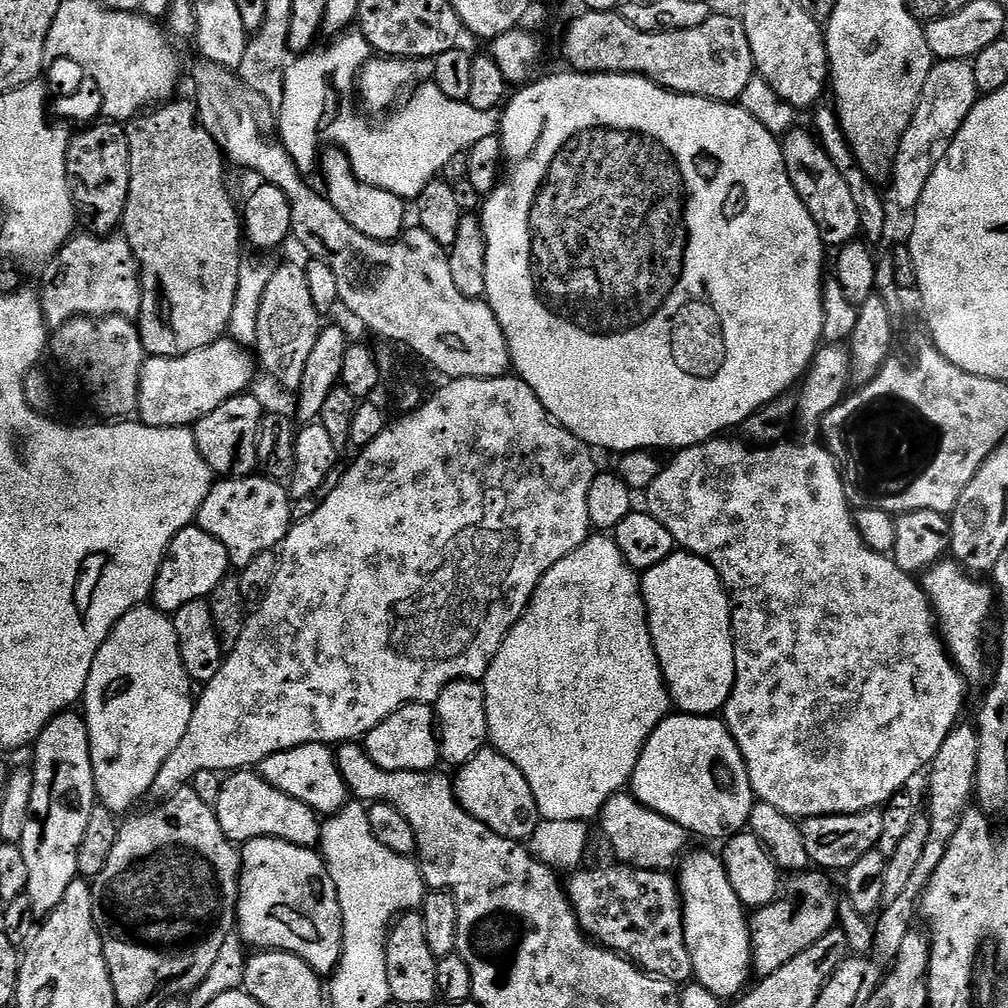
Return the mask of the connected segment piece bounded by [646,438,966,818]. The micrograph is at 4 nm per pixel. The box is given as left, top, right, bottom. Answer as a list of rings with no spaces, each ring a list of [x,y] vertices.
[[[711,438],[705,440],[702,444],[692,444],[689,448],[679,449],[675,453],[676,456],[669,464],[665,463],[661,467],[660,472],[654,478],[652,485],[647,488],[646,496],[648,496],[648,504],[646,510],[651,516],[656,516],[658,522],[662,522],[662,526],[666,526],[666,530],[670,530],[670,534],[676,539],[677,545],[685,552],[693,552],[696,556],[701,556],[706,562],[710,562],[710,566],[714,566],[714,570],[718,570],[720,580],[724,584],[725,590],[728,592],[728,599],[732,602],[732,637],[734,638],[734,662],[736,663],[736,681],[734,682],[733,692],[729,696],[729,700],[724,704],[722,709],[722,719],[725,726],[730,730],[730,734],[734,738],[734,742],[738,746],[738,750],[742,754],[742,758],[746,762],[746,770],[750,778],[750,786],[757,801],[775,806],[776,809],[782,810],[782,814],[793,818],[805,818],[810,816],[829,816],[830,814],[854,814],[855,812],[866,812],[869,810],[879,809],[881,806],[888,803],[893,796],[901,791],[900,788],[915,772],[923,773],[925,769],[931,765],[932,760],[938,754],[938,750],[942,746],[942,742],[946,738],[946,734],[950,734],[950,730],[955,728],[958,721],[961,719],[960,711],[964,708],[964,688],[966,689],[966,681],[960,675],[956,664],[948,655],[948,650],[944,646],[944,641],[938,631],[935,615],[932,611],[932,603],[928,600],[928,595],[924,593],[923,587],[918,583],[915,575],[903,572],[901,568],[892,559],[891,555],[875,552],[866,546],[866,542],[862,542],[862,534],[858,534],[856,529],[856,521],[854,519],[853,509],[848,503],[846,494],[844,493],[844,477],[840,475],[840,466],[835,458],[829,454],[828,449],[823,443],[817,444],[784,444],[785,442],[768,442],[763,446],[753,446],[751,443],[745,442],[743,439],[735,438],[736,440],[724,440],[728,438]]]

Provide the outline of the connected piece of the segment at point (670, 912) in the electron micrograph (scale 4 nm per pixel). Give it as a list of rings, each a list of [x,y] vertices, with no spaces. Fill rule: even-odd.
[[[619,862],[613,863],[613,868],[592,868],[589,872],[585,870],[576,870],[571,873],[572,876],[566,880],[566,891],[568,893],[568,901],[572,903],[572,909],[576,911],[576,917],[580,923],[580,931],[588,935],[599,947],[609,948],[611,952],[616,952],[625,960],[631,960],[637,968],[651,972],[653,976],[660,976],[663,980],[668,980],[674,985],[684,986],[693,979],[692,959],[690,958],[690,950],[686,946],[686,938],[684,937],[684,909],[680,899],[680,886],[677,877],[672,872],[655,872],[654,870],[638,870],[637,868],[629,868],[627,864]]]

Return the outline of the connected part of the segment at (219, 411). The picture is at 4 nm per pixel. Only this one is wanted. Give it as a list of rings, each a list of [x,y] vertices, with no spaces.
[[[241,394],[222,402],[194,426],[198,450],[217,477],[251,476],[257,471],[256,443],[266,408],[260,405],[258,397],[252,395]]]

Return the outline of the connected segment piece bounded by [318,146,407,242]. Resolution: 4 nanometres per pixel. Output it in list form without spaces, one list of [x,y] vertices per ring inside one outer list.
[[[338,146],[327,148],[323,149],[318,164],[326,184],[324,195],[330,204],[346,222],[349,222],[350,226],[366,237],[386,242],[399,239],[406,226],[405,201],[400,196],[391,194],[390,191],[361,182],[352,172],[352,163],[344,150]]]

